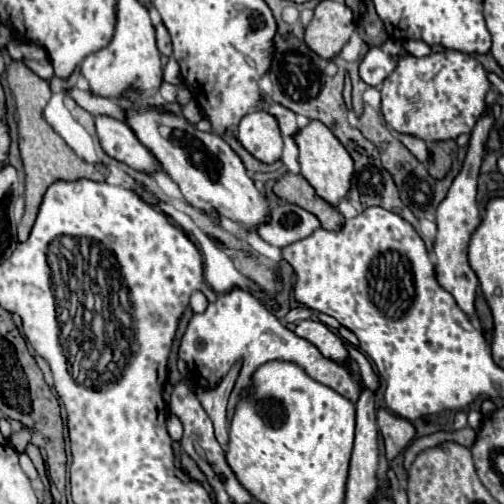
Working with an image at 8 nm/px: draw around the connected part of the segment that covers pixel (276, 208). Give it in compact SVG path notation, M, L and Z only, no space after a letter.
M292 203L272 205L270 217L272 219L268 225L258 227L258 235L276 247L286 247L290 243L296 243L312 235L320 227L320 221L310 211Z

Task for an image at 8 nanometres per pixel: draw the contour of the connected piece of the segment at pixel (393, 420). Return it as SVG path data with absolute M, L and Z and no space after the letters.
M386 409L378 411L378 427L382 433L388 461L392 461L400 451L404 451L406 445L414 439L414 427L410 425L410 421L392 415Z

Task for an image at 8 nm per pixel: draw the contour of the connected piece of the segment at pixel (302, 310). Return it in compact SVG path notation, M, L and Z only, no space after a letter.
M298 305L294 309L290 309L284 317L284 323L298 323L302 319L314 319L316 317L316 311L314 309L308 309L304 305Z

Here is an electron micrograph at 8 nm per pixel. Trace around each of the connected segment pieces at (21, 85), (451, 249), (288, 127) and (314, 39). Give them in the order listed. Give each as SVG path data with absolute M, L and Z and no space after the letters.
M12 61L8 67L8 85L16 99L20 155L22 155L24 171L26 171L26 213L18 225L18 241L22 243L28 239L32 225L36 221L42 197L54 181L76 181L76 179L104 181L104 173L100 173L100 169L96 165L90 165L90 163L82 161L80 157L76 157L76 153L72 153L72 149L68 149L68 145L64 145L64 139L44 121L42 111L52 95L48 81L40 79L22 61Z
M486 111L478 123L472 129L472 139L470 139L470 147L468 147L468 155L466 161L462 165L462 171L458 173L458 177L454 179L454 183L448 189L448 195L444 197L444 201L438 205L436 209L436 223L438 223L438 233L434 239L434 253L438 257L436 263L436 273L438 273L438 283L452 293L452 297L456 299L456 303L460 305L460 309L466 315L474 313L474 295L478 289L478 277L472 271L472 267L468 265L468 241L474 233L474 229L480 225L480 215L478 215L478 207L476 207L476 191L478 191L478 173L480 173L480 163L484 157L484 145L490 133L494 119L492 113Z
M270 103L268 111L278 119L278 125L280 125L280 131L284 137L294 137L298 133L298 125L296 125L296 117L290 109L278 105L278 103Z
M320 1L306 27L306 45L324 59L334 59L356 31L354 13L338 1Z

